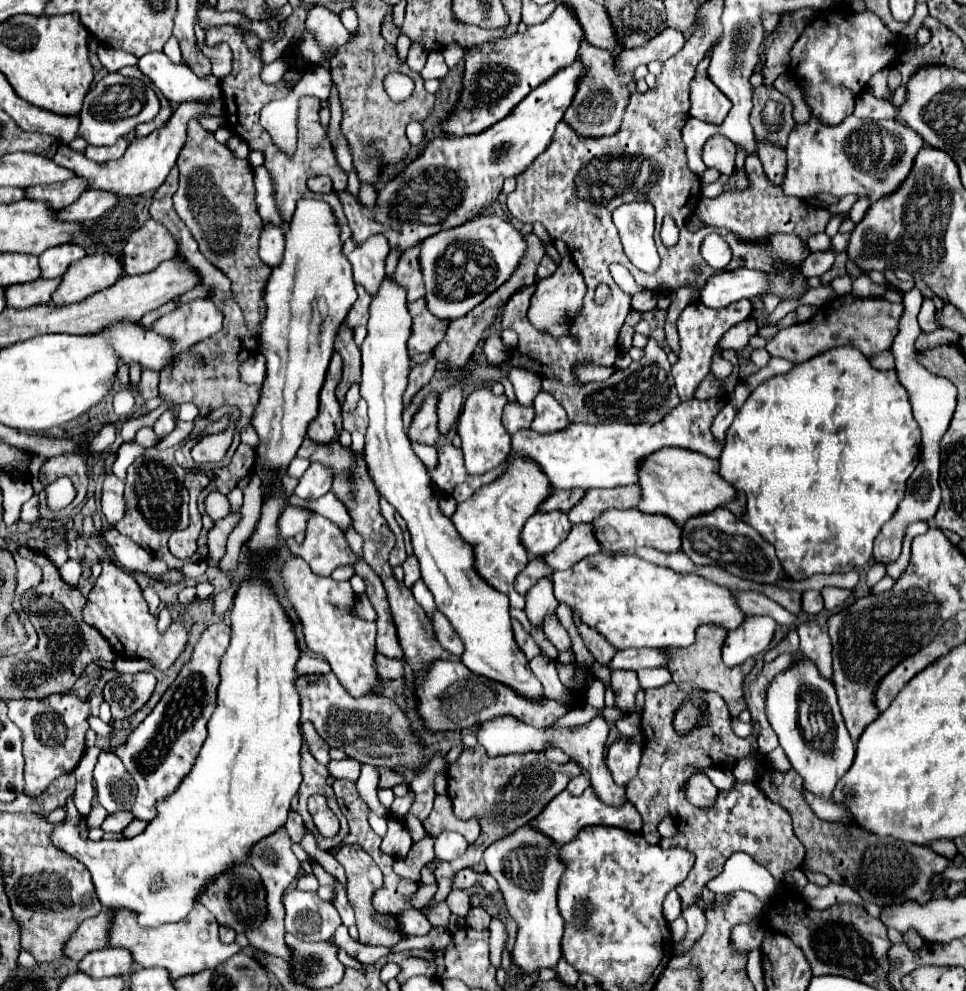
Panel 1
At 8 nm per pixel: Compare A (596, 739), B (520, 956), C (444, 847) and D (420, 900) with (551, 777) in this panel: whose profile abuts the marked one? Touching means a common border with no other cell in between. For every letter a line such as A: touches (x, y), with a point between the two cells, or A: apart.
A: touches (507, 753)
B: touches (503, 837)
C: touches (456, 858)
D: touches (433, 895)

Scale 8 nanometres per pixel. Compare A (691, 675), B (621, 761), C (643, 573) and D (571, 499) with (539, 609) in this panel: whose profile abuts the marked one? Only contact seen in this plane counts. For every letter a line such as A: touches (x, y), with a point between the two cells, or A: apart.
A: apart
B: apart
C: touches (553, 590)
D: apart

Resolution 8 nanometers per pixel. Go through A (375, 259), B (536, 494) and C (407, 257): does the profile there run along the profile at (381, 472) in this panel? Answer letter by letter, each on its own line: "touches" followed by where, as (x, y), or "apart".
A: touches (378, 286)
B: touches (475, 567)
C: touches (403, 287)

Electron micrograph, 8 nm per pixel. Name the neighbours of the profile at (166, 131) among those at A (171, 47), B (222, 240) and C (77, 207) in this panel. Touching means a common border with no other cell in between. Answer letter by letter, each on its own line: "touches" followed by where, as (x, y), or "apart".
A: apart
B: touches (186, 137)
C: touches (105, 190)

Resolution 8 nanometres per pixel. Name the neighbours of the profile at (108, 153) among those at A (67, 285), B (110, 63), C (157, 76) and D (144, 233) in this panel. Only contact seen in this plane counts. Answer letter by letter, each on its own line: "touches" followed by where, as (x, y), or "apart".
A: apart
B: apart
C: apart
D: apart

